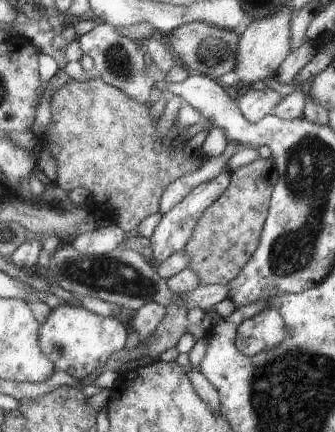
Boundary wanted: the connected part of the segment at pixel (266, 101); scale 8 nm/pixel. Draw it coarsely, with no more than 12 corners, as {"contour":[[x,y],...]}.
{"contour":[[252,87],[236,97],[242,119],[255,123],[269,114],[282,96]]}

